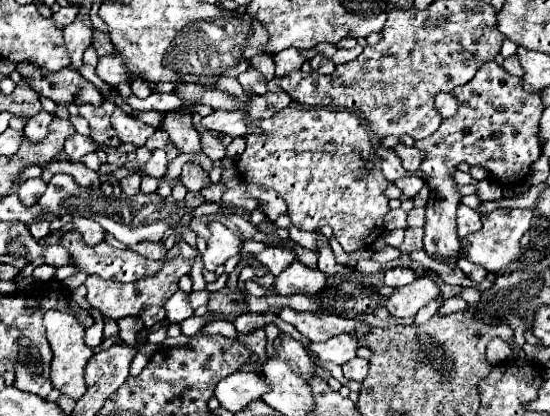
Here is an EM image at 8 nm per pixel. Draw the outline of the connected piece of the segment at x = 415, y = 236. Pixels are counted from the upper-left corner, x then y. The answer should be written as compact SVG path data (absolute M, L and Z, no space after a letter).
M406 229L406 237L404 243L400 245L400 251L412 253L416 249L422 249L422 237L424 237L422 229Z

